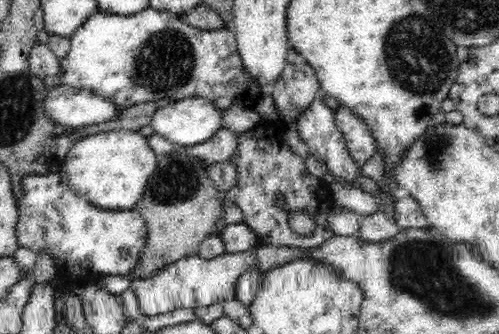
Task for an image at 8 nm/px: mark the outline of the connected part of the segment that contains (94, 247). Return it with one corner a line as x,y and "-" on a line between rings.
64,171
28,175
23,180
24,195
19,199
16,227
18,247
52,254
58,272
56,279
76,282
84,275
129,276
146,247
148,228
136,210
102,210
76,195

